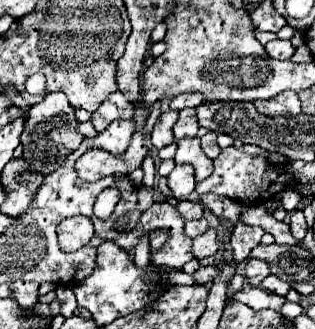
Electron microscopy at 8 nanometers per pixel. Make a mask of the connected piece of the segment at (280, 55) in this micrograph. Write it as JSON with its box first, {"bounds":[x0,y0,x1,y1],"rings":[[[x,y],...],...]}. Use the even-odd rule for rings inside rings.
{"bounds":[265,38,295,60],"rings":[[[279,38],[267,42],[265,48],[267,48],[267,54],[271,58],[275,58],[275,60],[289,60],[293,56],[293,52],[295,52],[295,48],[293,48],[293,44],[289,40],[279,40]]]}

